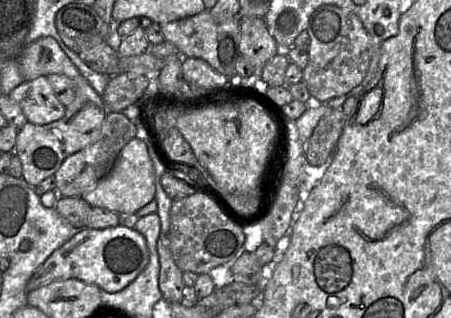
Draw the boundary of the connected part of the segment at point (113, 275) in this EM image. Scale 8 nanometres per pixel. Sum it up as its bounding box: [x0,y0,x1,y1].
[26,225,148,293]

